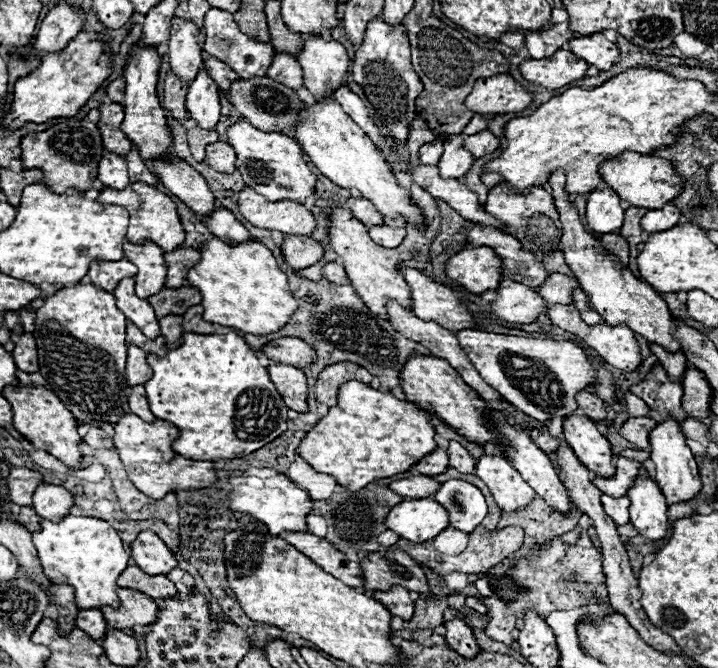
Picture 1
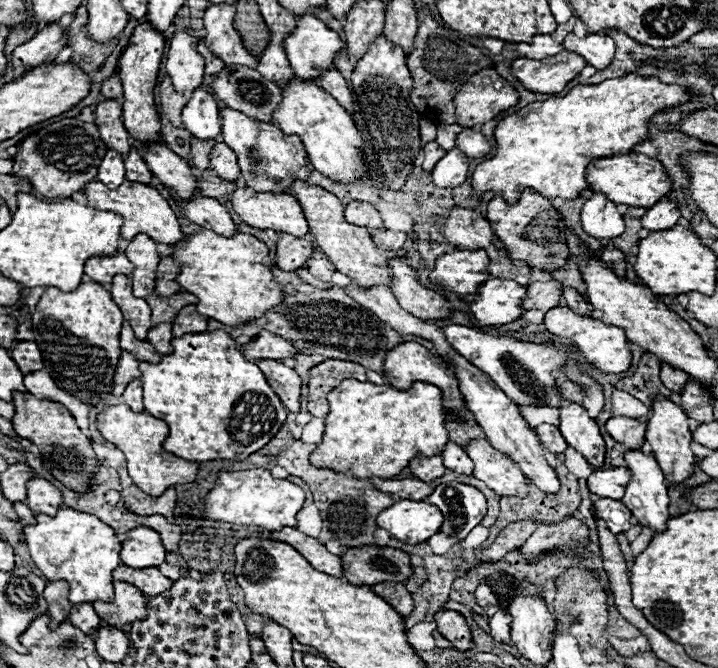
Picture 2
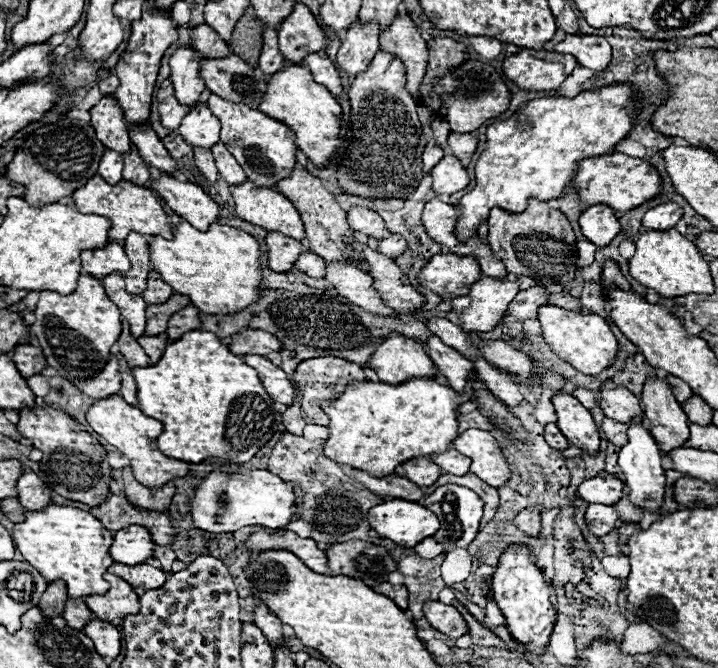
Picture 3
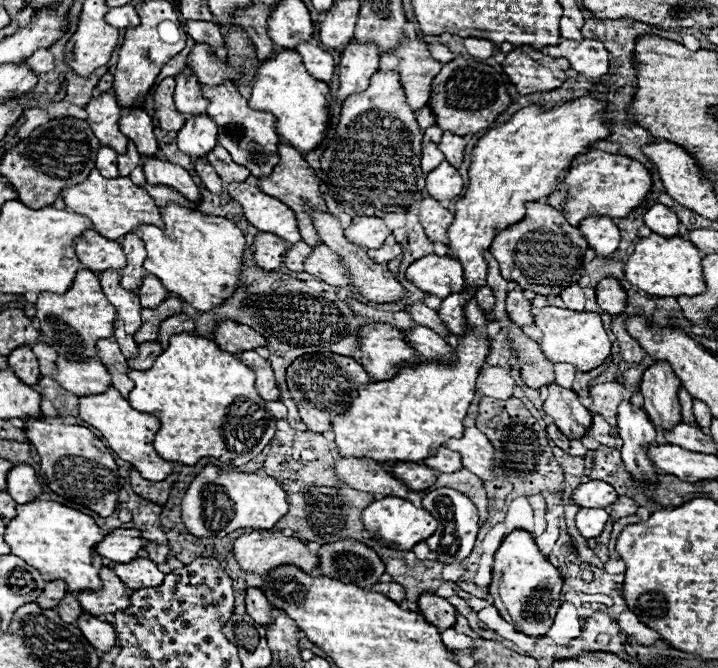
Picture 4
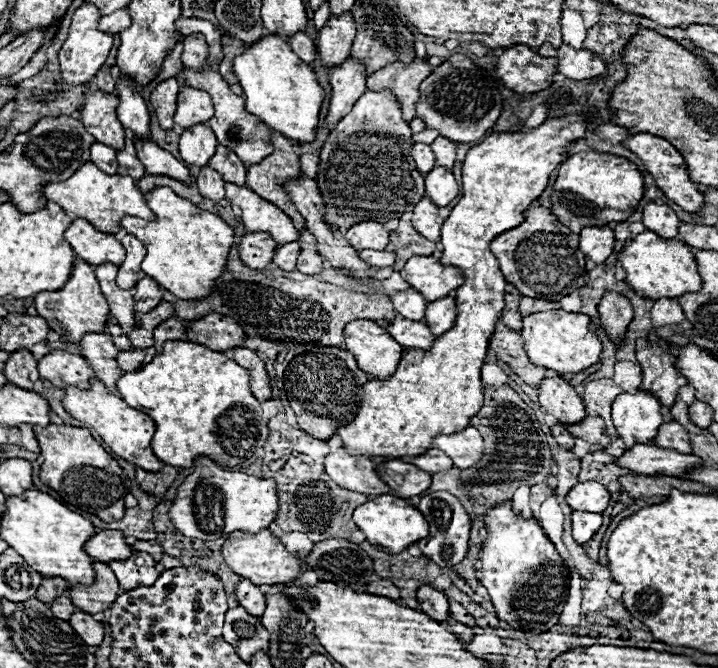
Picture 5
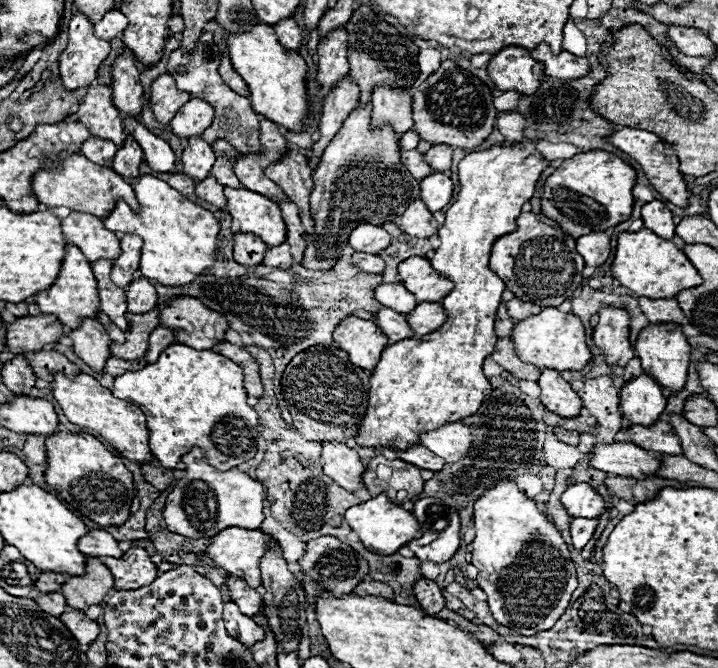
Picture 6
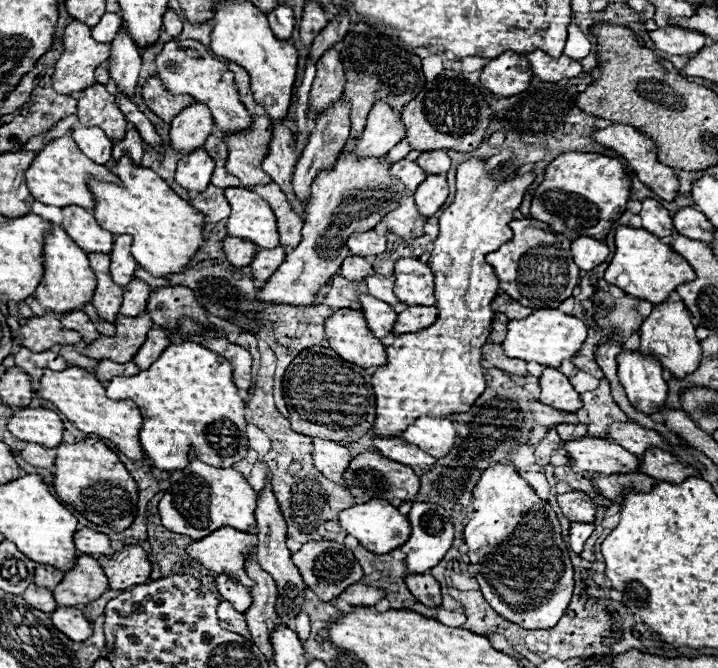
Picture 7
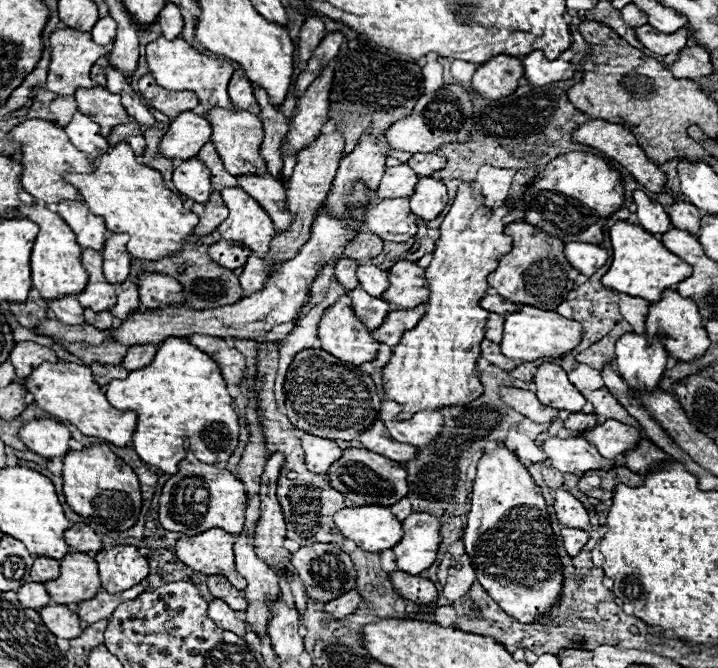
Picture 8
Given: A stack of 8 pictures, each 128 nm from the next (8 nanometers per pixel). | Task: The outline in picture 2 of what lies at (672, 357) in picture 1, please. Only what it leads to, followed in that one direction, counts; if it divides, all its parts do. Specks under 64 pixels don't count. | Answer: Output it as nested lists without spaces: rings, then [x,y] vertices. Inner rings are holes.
[[[662,366],[660,368],[660,378],[662,378],[664,386],[674,390],[674,392],[682,392],[684,384],[688,382],[688,374],[684,374],[682,370],[676,370],[672,366]]]

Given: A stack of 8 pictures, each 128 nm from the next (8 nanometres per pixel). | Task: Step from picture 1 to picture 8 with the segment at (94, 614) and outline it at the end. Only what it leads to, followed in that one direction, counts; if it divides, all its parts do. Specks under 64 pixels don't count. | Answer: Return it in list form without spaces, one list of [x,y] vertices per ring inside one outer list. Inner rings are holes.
[[[28,582],[18,590],[18,600],[34,610],[42,610],[44,606],[50,604],[50,594],[40,582]]]

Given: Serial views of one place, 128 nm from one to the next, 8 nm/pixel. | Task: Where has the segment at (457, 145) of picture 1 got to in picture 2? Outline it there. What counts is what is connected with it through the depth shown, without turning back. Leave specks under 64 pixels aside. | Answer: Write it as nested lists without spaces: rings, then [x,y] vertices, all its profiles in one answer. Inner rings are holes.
[[[458,148],[448,150],[446,156],[434,166],[434,170],[432,170],[432,182],[438,188],[460,186],[466,180],[468,162],[470,162],[470,158],[462,150],[458,150]]]

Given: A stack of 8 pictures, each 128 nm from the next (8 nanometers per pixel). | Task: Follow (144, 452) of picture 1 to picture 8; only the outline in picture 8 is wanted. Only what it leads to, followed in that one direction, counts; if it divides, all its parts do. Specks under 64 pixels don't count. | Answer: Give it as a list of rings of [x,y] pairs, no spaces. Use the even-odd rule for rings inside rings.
[[[44,362],[28,378],[26,388],[36,396],[36,404],[58,420],[68,420],[84,436],[94,436],[106,440],[118,448],[124,448],[132,442],[136,430],[136,412],[134,410],[116,410],[108,404],[102,388],[92,380],[90,368],[74,362]]]

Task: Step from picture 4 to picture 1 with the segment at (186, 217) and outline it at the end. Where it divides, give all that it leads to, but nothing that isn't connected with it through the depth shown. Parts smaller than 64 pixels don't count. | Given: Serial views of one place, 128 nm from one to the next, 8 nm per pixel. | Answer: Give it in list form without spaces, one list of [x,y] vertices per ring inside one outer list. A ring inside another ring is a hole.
[[[218,238],[208,240],[202,248],[200,262],[188,272],[188,284],[202,292],[204,320],[248,334],[264,336],[288,324],[298,310],[298,300],[288,290],[286,274],[278,268],[276,258],[262,242],[242,242],[228,246]]]

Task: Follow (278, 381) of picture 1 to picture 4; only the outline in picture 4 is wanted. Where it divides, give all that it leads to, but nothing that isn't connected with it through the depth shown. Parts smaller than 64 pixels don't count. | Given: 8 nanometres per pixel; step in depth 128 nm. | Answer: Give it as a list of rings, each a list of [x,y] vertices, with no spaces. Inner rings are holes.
[[[254,350],[240,352],[240,360],[256,372],[256,390],[258,390],[258,394],[266,402],[280,400],[280,390],[278,390],[278,384],[276,384],[276,376],[270,368],[270,362],[264,360],[262,356],[258,356]]]

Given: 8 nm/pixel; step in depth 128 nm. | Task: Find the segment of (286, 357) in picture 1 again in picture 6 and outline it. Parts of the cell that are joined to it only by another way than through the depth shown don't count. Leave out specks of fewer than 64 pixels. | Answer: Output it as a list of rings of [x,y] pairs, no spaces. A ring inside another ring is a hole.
[[[176,298],[160,306],[160,326],[178,330],[176,340],[192,348],[212,348],[224,342],[228,320],[196,298]]]

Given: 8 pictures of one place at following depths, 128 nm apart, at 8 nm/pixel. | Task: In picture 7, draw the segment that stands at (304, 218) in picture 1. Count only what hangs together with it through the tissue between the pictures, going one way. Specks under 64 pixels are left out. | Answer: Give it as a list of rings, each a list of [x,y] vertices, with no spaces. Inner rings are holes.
[[[246,188],[224,190],[224,194],[232,206],[232,214],[226,224],[228,236],[244,238],[260,248],[276,248],[280,244],[276,216],[268,202]]]

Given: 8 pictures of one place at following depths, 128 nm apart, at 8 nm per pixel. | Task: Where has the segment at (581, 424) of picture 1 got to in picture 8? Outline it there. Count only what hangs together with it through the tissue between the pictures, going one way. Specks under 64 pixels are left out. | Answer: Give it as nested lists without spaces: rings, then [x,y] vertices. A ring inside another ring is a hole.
[[[544,362],[538,366],[534,374],[534,382],[538,386],[538,400],[546,406],[558,408],[558,410],[582,410],[586,400],[584,396],[568,382],[566,372],[552,362]]]

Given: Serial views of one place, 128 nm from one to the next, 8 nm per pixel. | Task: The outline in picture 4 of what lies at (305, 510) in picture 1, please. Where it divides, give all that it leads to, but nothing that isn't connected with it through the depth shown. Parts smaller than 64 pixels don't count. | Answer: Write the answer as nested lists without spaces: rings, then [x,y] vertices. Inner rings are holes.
[[[208,464],[190,484],[182,500],[182,522],[194,536],[226,536],[240,528],[270,530],[288,512],[286,492],[272,476],[258,476],[254,472],[224,472]]]

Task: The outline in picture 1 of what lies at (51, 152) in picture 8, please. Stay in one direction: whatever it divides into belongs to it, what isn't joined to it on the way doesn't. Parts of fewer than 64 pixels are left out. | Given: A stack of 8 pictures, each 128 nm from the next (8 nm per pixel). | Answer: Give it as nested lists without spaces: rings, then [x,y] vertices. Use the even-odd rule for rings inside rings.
[[[144,182],[128,184],[124,190],[114,188],[102,188],[98,200],[102,204],[116,204],[128,210],[130,214],[130,226],[128,226],[128,242],[132,244],[144,244],[146,240],[158,244],[164,252],[172,252],[184,244],[184,228],[180,224],[180,218],[176,214],[176,204],[170,196],[156,190],[154,186],[148,186]]]

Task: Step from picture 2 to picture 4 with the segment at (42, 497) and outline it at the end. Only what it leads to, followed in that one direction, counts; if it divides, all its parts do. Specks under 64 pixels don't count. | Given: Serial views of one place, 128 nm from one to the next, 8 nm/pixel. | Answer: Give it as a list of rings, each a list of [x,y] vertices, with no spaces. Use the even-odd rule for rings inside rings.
[[[18,464],[8,472],[6,492],[14,498],[16,504],[24,504],[24,502],[36,500],[42,494],[42,484],[38,482],[32,466]]]

